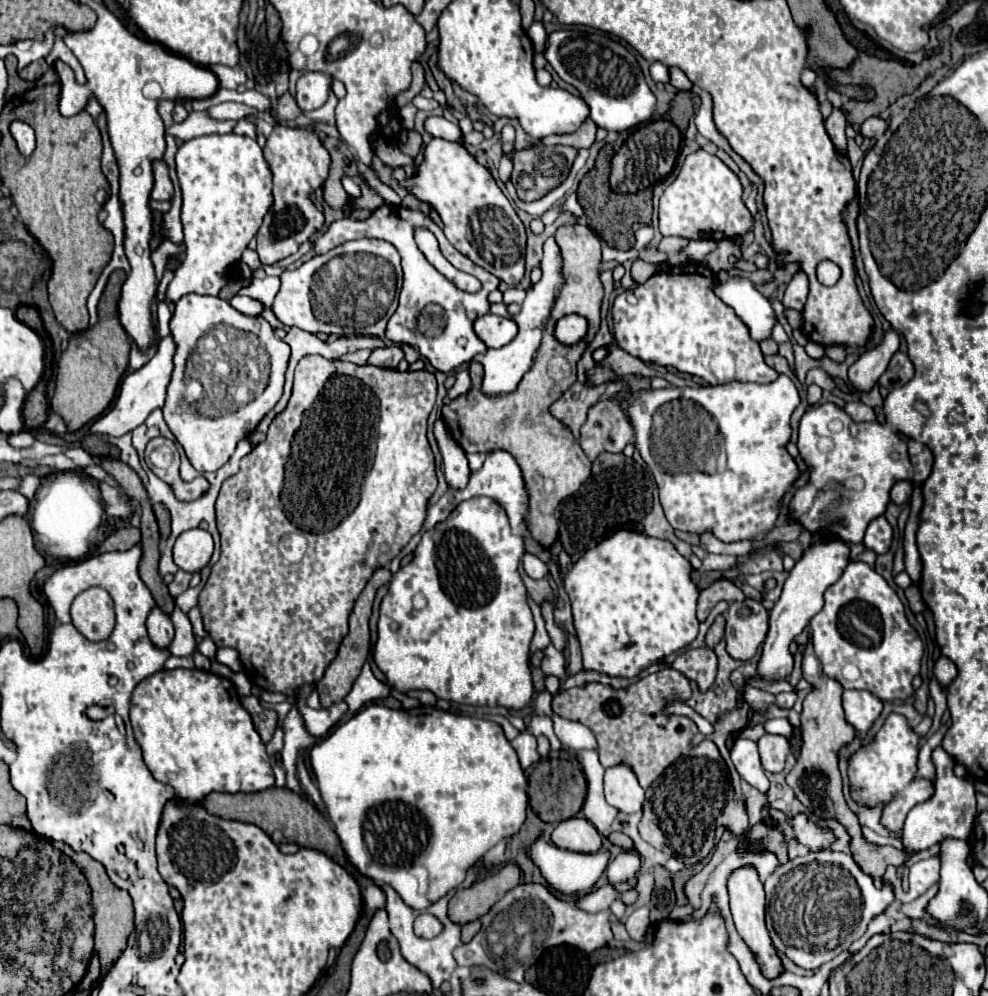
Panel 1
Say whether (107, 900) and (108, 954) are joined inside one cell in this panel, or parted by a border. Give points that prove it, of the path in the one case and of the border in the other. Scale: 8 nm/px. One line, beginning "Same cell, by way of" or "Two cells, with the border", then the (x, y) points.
Same cell, by way of (110, 927)

